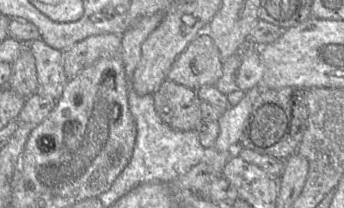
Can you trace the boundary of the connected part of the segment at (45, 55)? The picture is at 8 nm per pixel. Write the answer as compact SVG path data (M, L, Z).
M37 39L26 43L35 59L37 88L39 95L58 100L69 81L63 68L63 52Z

